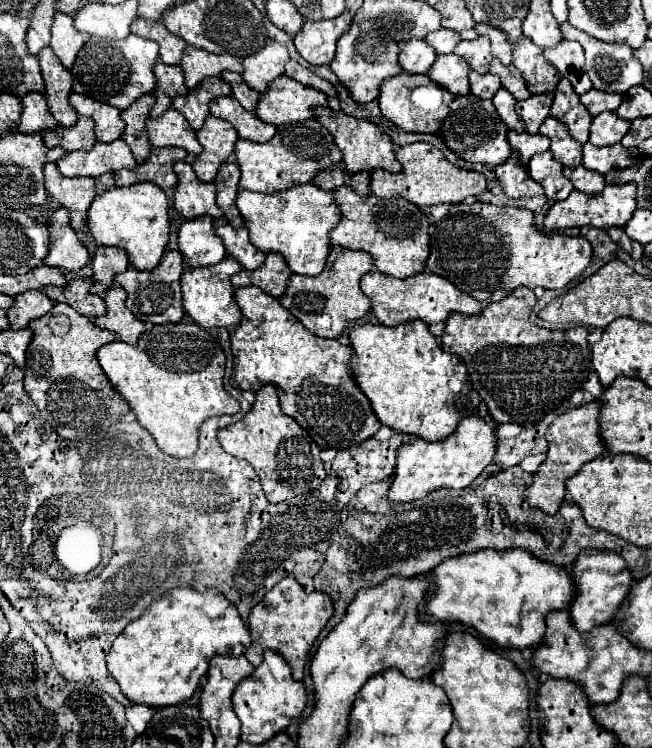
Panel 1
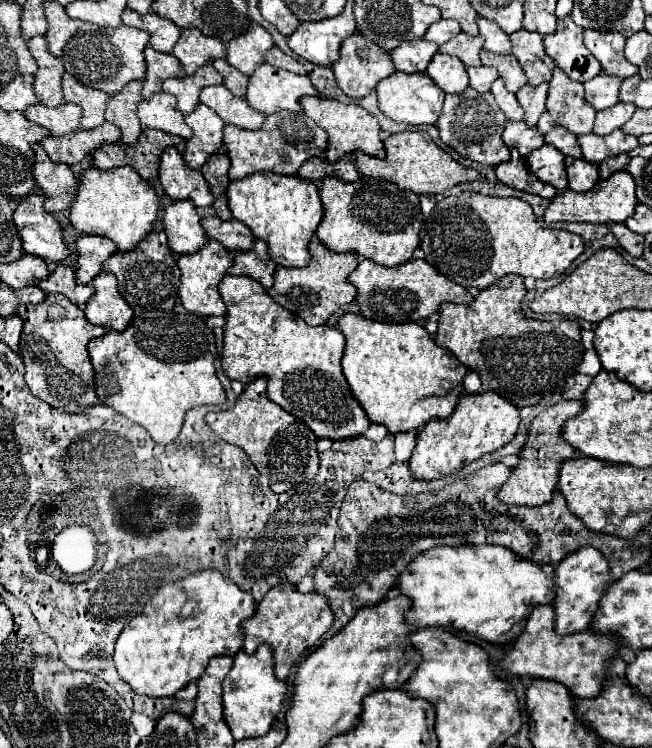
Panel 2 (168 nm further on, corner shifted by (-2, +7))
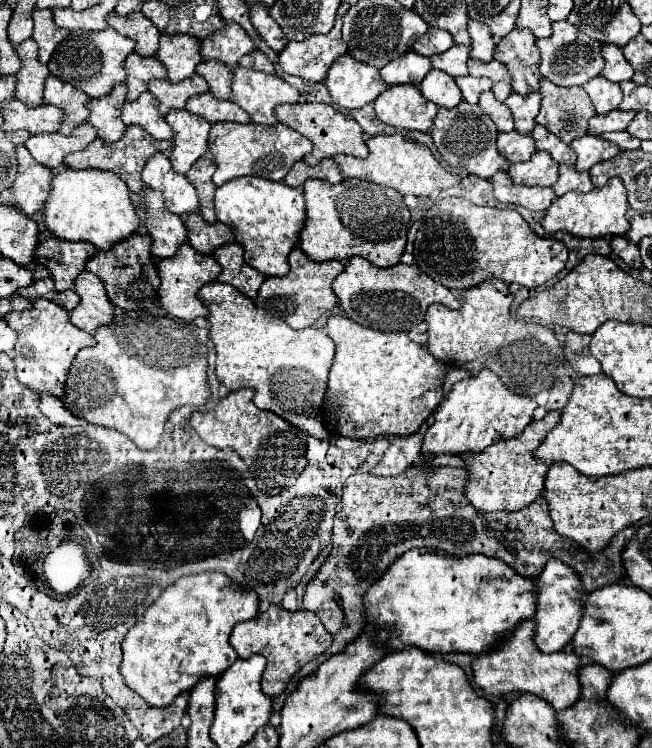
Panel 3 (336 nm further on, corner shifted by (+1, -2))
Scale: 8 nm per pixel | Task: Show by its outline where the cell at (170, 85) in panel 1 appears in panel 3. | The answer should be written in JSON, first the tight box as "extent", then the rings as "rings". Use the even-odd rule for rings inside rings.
{"extent":[125,53,167,101],"rings":[[[131,53],[125,63],[127,71],[127,101],[135,101],[143,91],[147,91],[149,79],[165,79],[167,71],[155,57],[141,57],[137,53]]]}

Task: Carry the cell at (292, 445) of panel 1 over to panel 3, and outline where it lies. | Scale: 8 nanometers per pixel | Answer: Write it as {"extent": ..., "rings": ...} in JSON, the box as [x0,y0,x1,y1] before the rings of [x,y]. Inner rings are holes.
{"extent":[189,389,307,495],"rings":[[[253,389],[231,391],[227,397],[219,399],[215,409],[195,411],[189,423],[207,445],[213,445],[217,449],[229,447],[237,451],[253,473],[259,491],[267,495],[279,495],[283,489],[291,487],[299,473],[303,473],[305,469],[307,435],[283,417],[257,409],[253,405]]]}

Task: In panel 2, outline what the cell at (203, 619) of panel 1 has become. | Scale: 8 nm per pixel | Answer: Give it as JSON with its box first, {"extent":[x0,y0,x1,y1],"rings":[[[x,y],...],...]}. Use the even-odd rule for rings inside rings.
{"extent":[114,570,254,698],"rings":[[[204,570],[190,574],[178,582],[164,584],[144,606],[144,610],[122,630],[116,640],[114,664],[122,680],[130,684],[136,694],[164,698],[174,696],[178,690],[186,688],[188,682],[198,680],[208,660],[212,656],[234,656],[242,650],[244,632],[242,622],[254,616],[254,600],[248,592],[240,590],[234,582],[230,582],[224,574],[216,570]]]}

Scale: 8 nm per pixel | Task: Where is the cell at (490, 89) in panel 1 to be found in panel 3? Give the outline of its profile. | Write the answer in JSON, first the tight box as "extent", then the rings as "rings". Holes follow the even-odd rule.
{"extent":[455,75,491,105],"rings":[[[467,75],[467,77],[457,77],[455,81],[457,81],[457,85],[459,85],[461,93],[463,93],[463,99],[467,103],[471,103],[471,105],[479,101],[479,95],[483,91],[491,89],[491,81],[489,79],[477,79],[477,77]]]}

